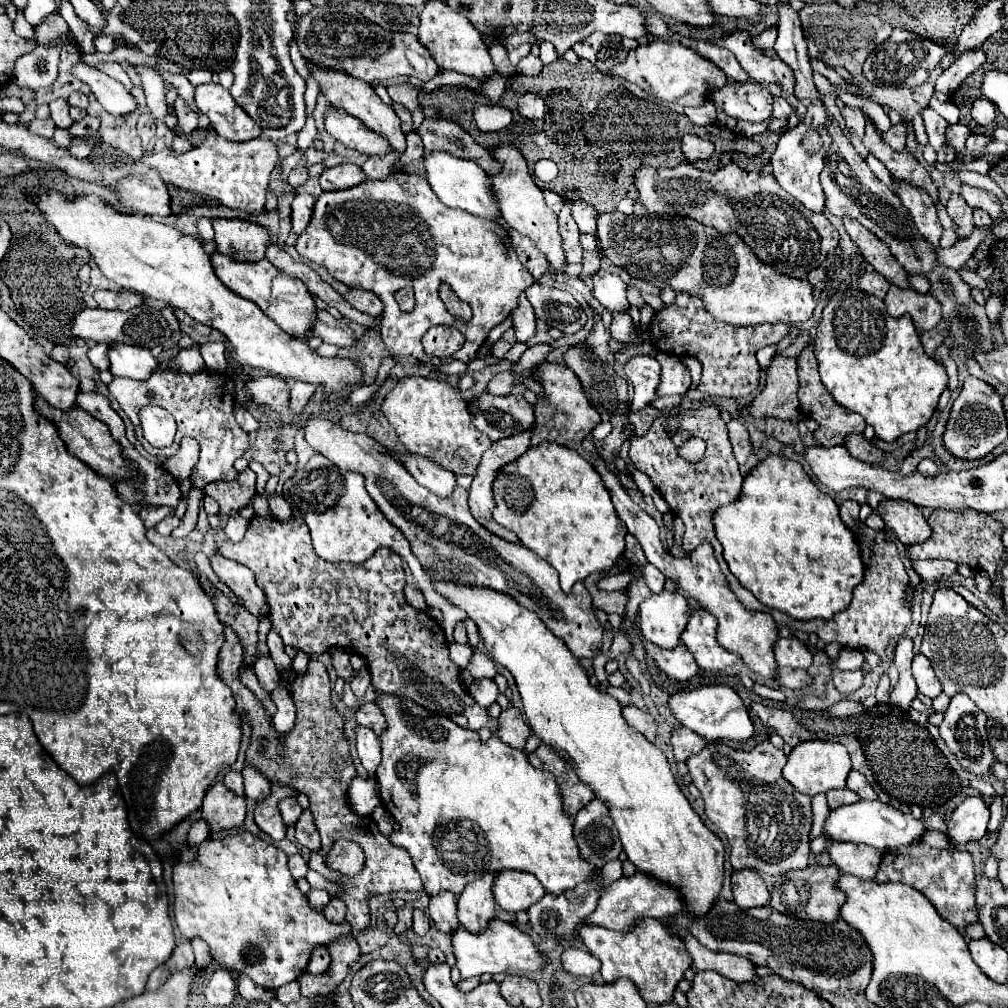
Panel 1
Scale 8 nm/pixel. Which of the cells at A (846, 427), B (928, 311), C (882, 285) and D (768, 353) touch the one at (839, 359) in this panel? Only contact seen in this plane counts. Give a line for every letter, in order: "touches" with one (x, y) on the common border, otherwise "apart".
A: touches (829, 391)
B: touches (900, 316)
C: touches (869, 293)
D: apart

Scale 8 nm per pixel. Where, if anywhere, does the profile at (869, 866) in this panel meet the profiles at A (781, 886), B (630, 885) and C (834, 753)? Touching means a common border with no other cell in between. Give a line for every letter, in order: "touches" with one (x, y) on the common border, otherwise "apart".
A: touches (836, 866)
B: apart
C: apart

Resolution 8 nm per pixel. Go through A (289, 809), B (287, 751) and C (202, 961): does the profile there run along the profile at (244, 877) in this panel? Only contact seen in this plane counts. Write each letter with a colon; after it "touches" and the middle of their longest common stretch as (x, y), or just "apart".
A: apart
B: touches (349, 926)
C: touches (207, 945)

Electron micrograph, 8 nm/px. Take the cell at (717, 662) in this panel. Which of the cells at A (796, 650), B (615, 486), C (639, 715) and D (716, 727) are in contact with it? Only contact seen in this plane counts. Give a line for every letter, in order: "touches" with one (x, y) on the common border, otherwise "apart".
A: apart
B: touches (717, 634)
C: apart
D: apart

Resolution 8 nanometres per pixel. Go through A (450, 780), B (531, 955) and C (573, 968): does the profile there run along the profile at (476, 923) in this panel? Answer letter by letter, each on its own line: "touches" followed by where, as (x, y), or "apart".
A: touches (475, 880)
B: touches (477, 932)
C: apart

